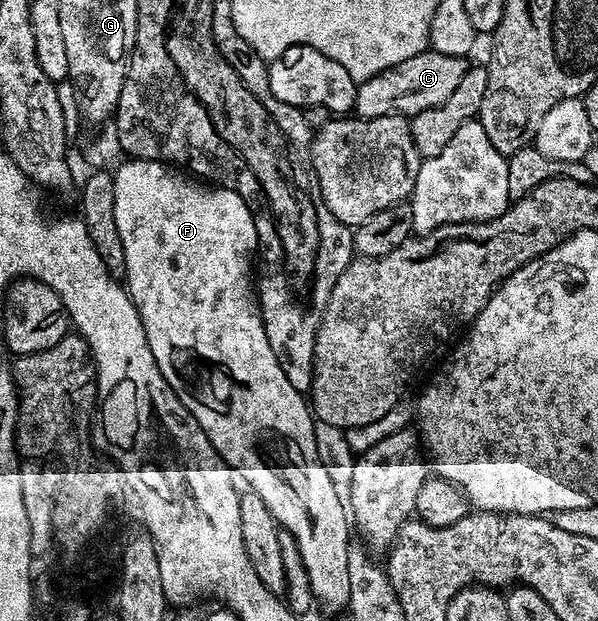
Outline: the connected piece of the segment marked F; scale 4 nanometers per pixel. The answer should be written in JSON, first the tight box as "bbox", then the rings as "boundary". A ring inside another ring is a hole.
{"bbox":[114,160,350,603],"boundary":[[[125,160],[125,165],[117,164],[114,169],[114,223],[118,223],[118,235],[122,235],[122,251],[126,255],[126,288],[132,302],[136,305],[138,315],[142,319],[142,327],[146,331],[146,339],[150,343],[150,351],[154,351],[154,359],[166,379],[166,383],[178,395],[178,399],[194,415],[196,422],[206,431],[210,443],[218,451],[218,455],[233,474],[241,482],[249,485],[251,492],[270,507],[270,515],[274,515],[276,524],[281,530],[294,535],[298,551],[302,555],[302,563],[306,567],[306,575],[310,575],[310,587],[313,598],[320,601],[340,601],[347,603],[350,599],[349,572],[347,571],[347,547],[350,540],[350,513],[342,500],[341,490],[333,485],[318,455],[312,430],[314,414],[306,400],[305,394],[294,391],[294,386],[286,379],[282,367],[270,351],[270,339],[266,339],[264,320],[260,314],[258,289],[254,284],[254,258],[258,253],[256,244],[256,228],[250,207],[233,189],[213,187],[192,175],[185,175],[179,168],[163,161]]]}

